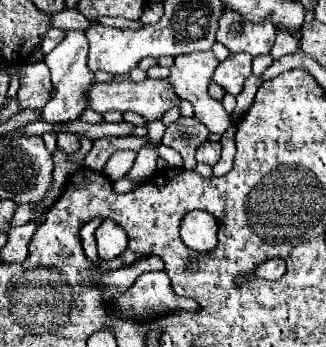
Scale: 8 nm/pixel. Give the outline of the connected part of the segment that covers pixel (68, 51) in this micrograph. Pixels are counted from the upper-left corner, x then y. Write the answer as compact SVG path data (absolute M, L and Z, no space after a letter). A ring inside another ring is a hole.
M66 31L62 43L44 57L52 73L54 95L42 109L42 119L48 123L68 123L76 121L88 109L88 89L94 85L94 75L88 71L88 41L82 31Z

